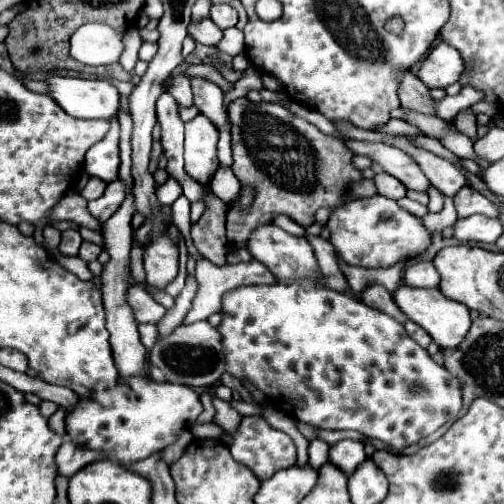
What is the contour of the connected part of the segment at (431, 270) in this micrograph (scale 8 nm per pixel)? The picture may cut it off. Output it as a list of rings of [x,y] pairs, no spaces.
[[[417,260],[409,264],[403,272],[403,282],[417,288],[439,288],[439,280],[441,276],[433,266],[433,262],[425,262],[425,260]]]

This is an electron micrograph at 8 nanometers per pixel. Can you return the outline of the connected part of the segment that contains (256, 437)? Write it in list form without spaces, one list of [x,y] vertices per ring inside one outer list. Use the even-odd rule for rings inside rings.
[[[245,416],[241,420],[239,430],[233,434],[233,444],[229,446],[233,458],[247,466],[259,480],[267,480],[271,478],[277,470],[281,468],[289,468],[297,462],[297,452],[295,452],[295,444],[293,440],[285,434],[279,432],[275,428],[271,428],[263,416]]]

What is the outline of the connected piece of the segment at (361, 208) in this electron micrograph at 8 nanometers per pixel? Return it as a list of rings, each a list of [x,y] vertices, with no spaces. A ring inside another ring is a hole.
[[[381,194],[371,198],[357,198],[337,206],[327,220],[327,228],[339,258],[351,266],[387,268],[405,256],[425,252],[431,244],[431,234],[423,222],[403,210],[395,200],[389,200]]]

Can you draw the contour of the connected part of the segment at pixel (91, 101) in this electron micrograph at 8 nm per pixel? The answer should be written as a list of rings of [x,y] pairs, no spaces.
[[[47,76],[45,84],[47,96],[73,118],[111,118],[119,110],[119,92],[109,80]]]

